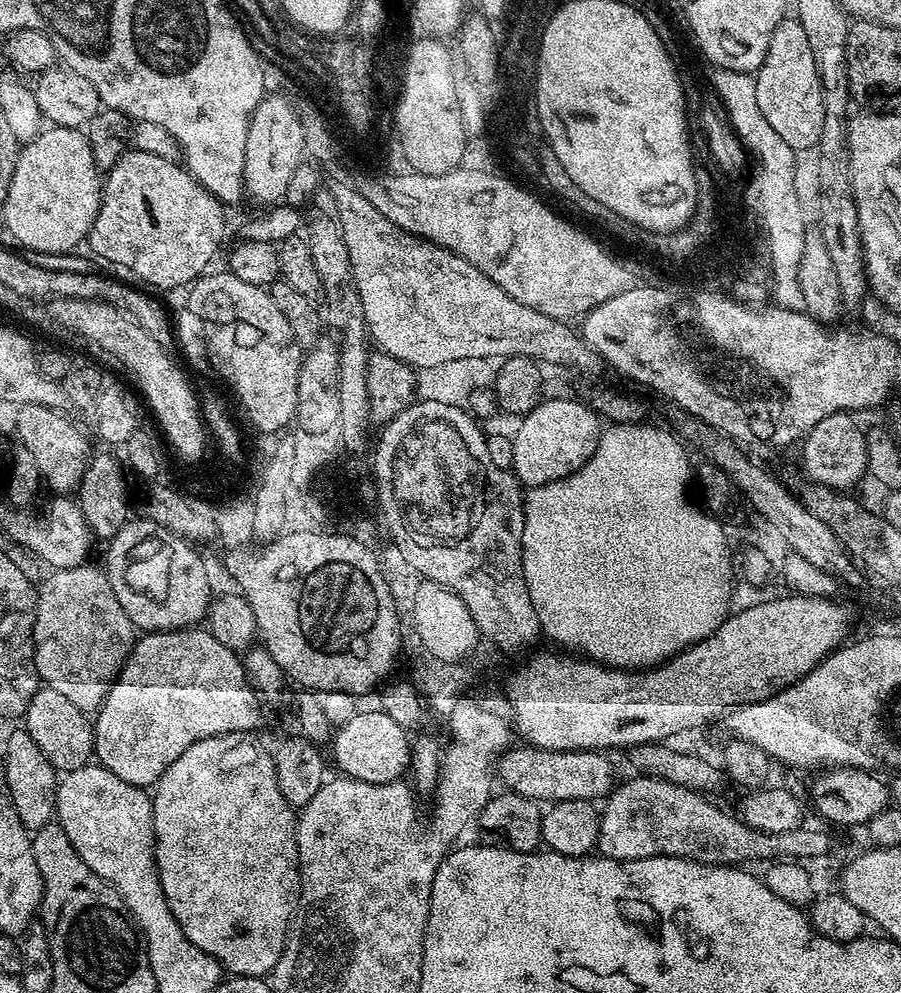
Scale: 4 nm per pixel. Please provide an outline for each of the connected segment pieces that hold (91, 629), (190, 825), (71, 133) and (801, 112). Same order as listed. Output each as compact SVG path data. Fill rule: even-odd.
M91 563L79 564L77 568L61 568L51 573L52 577L38 588L36 598L36 621L32 627L32 641L36 647L36 672L47 687L58 690L65 698L70 698L74 706L84 708L93 704L103 704L112 689L128 655L132 653L134 629L126 610L118 606L114 590L108 581L108 573L103 567L91 568Z
M227 732L221 736L211 736L194 742L160 775L152 796L152 825L156 835L156 867L160 869L160 885L168 899L174 918L182 926L186 938L194 942L206 954L214 957L229 973L237 976L267 977L284 955L288 936L288 923L292 915L297 915L300 900L300 855L296 845L297 813L282 796L276 777L276 761L273 753L263 752L254 741L243 732Z
M48 126L40 133L40 137L19 149L6 202L2 205L4 224L8 227L9 234L21 244L21 249L33 248L36 252L68 252L79 240L81 243L92 229L101 199L102 169L96 165L87 135L79 128Z
M785 18L774 30L770 38L770 46L766 50L766 58L762 62L759 72L755 73L756 93L758 94L758 108L770 126L778 133L778 138L786 142L793 150L801 148L816 148L820 143L820 135L824 132L826 121L824 118L824 88L820 84L818 66L814 58L814 50L810 48L810 38L806 38L806 30L799 19Z

